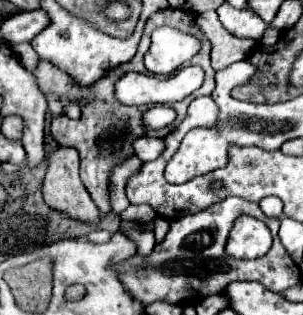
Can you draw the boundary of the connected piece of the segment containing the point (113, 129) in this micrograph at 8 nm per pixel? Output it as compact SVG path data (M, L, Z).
M38 60L32 74L36 76L36 82L38 82L40 90L46 97L54 96L60 100L65 98L69 101L74 98L84 99L80 120L72 120L68 116L56 116L52 120L50 132L52 132L52 138L56 140L56 144L72 146L80 152L80 178L86 186L86 190L90 192L92 200L100 208L100 212L108 214L110 212L110 190L108 190L110 174L112 174L114 166L124 162L120 158L114 158L114 154L130 156L130 154L134 154L132 142L136 138L140 138L140 136L164 138L174 130L174 126L168 124L160 130L150 130L150 128L144 126L142 116L152 106L124 106L122 102L118 102L116 96L114 96L114 84L122 78L122 74L106 74L98 82L94 82L92 86L80 87L72 84L68 74L64 74L62 70L58 70L54 64L50 64L46 60Z

